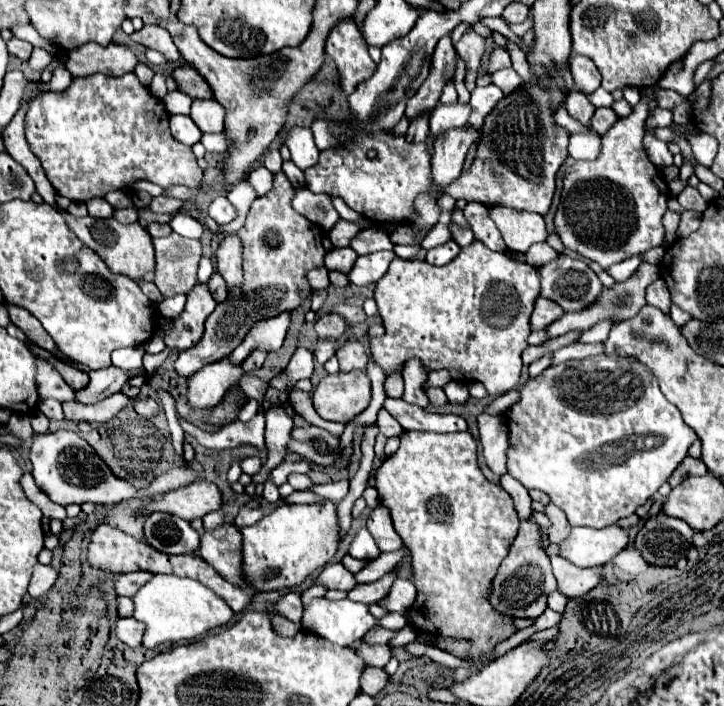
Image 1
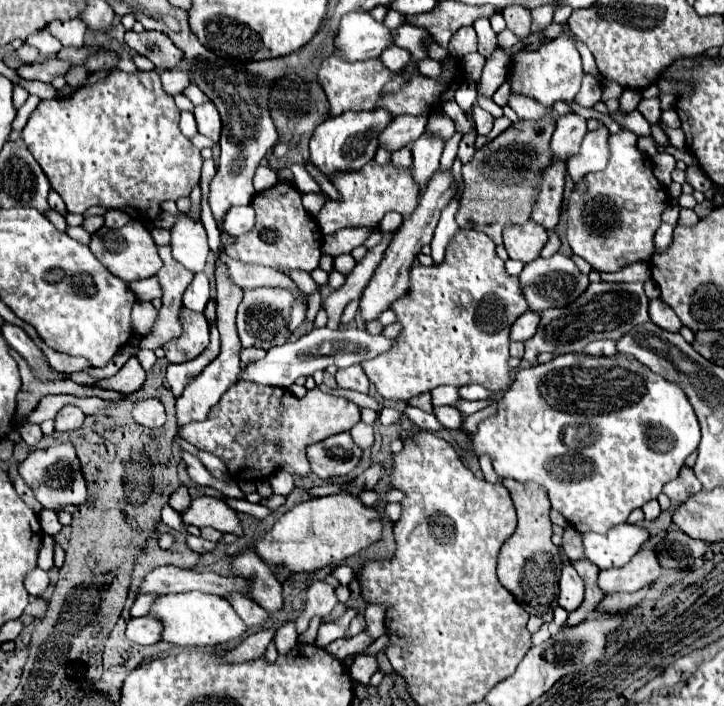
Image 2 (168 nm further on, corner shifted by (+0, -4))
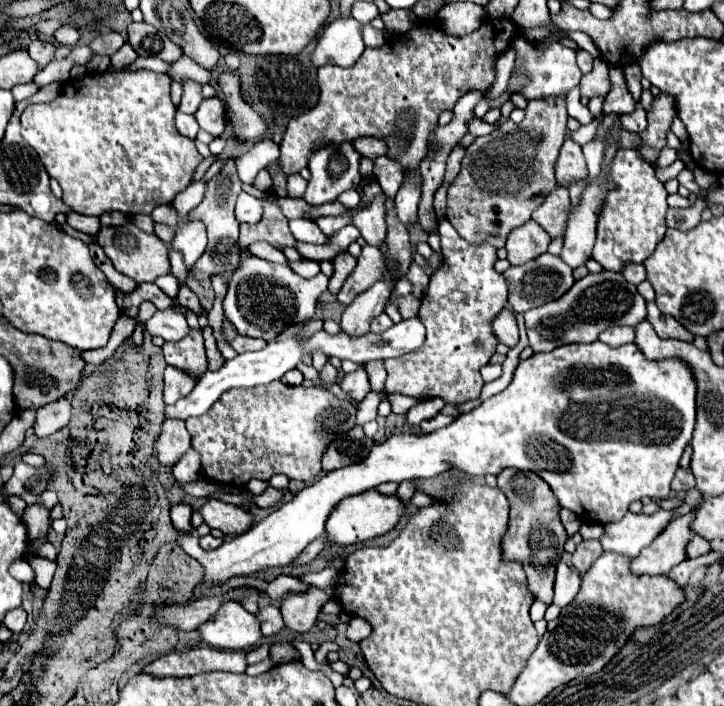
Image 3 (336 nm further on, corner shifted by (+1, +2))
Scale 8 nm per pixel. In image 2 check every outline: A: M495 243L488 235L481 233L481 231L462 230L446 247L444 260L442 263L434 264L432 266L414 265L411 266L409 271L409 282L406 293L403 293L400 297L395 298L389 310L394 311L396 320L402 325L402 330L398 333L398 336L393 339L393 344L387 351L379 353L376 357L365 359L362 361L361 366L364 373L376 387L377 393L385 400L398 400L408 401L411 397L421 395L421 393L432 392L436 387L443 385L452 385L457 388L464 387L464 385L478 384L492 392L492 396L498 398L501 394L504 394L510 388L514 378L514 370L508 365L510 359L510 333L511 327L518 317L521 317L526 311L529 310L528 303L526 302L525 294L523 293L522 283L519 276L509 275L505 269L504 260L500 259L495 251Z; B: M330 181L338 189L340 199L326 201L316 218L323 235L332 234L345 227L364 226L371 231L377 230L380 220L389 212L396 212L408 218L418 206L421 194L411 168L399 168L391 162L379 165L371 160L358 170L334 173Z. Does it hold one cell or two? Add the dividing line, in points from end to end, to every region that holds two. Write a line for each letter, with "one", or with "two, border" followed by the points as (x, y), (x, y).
A: one
B: one

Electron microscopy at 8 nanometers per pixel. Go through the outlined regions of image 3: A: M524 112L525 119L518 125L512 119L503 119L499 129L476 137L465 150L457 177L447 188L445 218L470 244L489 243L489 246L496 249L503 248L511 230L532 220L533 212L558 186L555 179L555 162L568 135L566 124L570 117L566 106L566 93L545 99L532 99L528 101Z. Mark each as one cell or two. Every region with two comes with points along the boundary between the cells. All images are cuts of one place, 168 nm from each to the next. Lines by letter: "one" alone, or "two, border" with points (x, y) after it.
A: one

